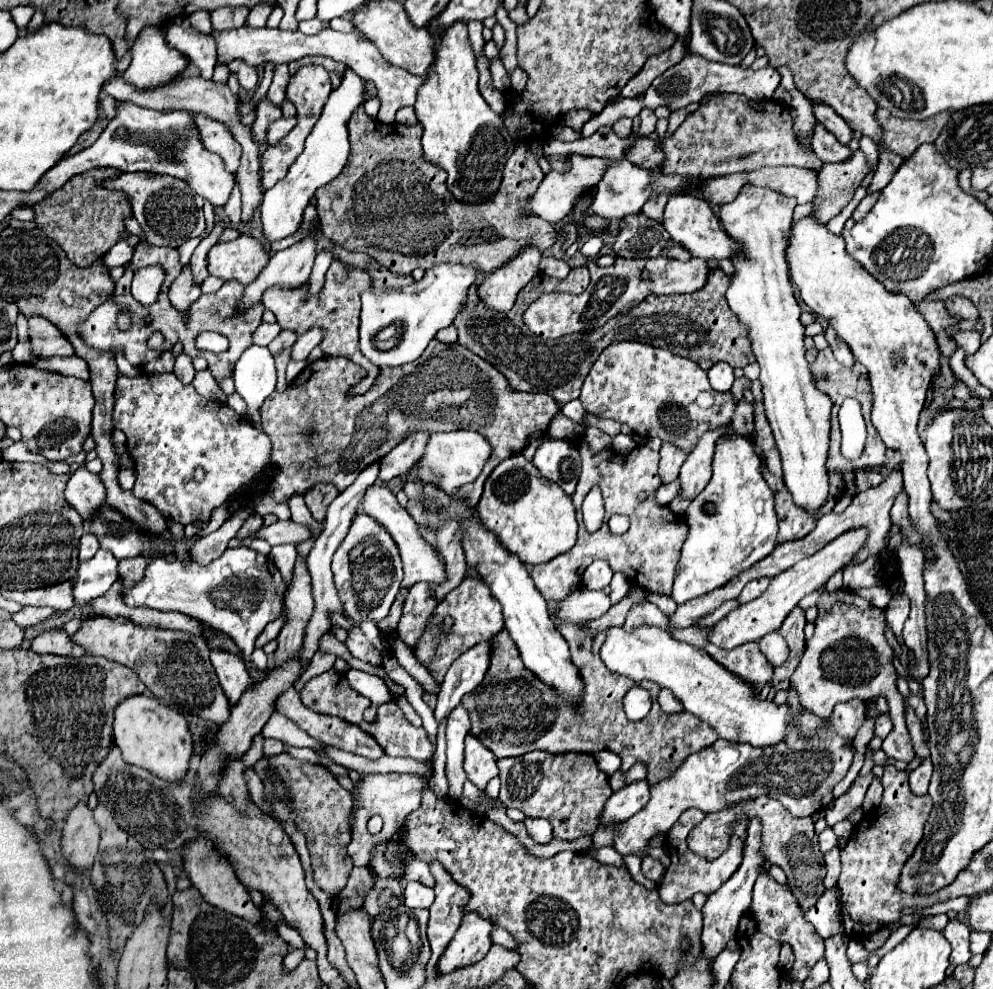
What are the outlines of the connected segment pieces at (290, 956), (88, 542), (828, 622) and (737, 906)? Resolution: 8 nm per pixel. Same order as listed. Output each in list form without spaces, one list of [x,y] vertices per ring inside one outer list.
[[[305,945],[304,948],[292,949],[283,960],[283,966],[285,972],[290,972],[294,970],[299,963],[305,958],[305,950],[308,946]]]
[[[84,534],[80,540],[80,562],[90,560],[98,550],[98,540],[92,534]]]
[[[826,586],[818,588],[818,616],[816,616],[816,632],[806,644],[806,652],[792,674],[792,688],[798,692],[804,708],[814,712],[820,718],[828,718],[832,714],[834,704],[844,700],[870,700],[876,696],[886,696],[890,706],[890,718],[894,722],[894,730],[888,738],[884,738],[882,750],[888,758],[912,762],[914,748],[904,722],[904,704],[902,694],[896,688],[896,670],[892,666],[894,650],[888,646],[884,638],[886,618],[884,612],[874,608],[868,600],[858,598],[850,590],[834,590],[828,592]]]
[[[752,818],[750,820],[750,826],[748,826],[748,838],[746,838],[746,848],[744,848],[744,860],[740,864],[740,868],[732,874],[732,878],[722,884],[716,892],[712,892],[702,908],[702,918],[704,918],[704,928],[702,928],[702,942],[704,942],[704,954],[708,958],[716,958],[726,942],[730,942],[732,938],[736,938],[736,930],[738,930],[738,922],[744,914],[746,908],[750,908],[752,904],[752,888],[754,888],[754,882],[756,882],[756,876],[758,872],[762,870],[762,866],[766,864],[764,860],[764,854],[760,852],[760,846],[762,846],[762,824],[758,818]]]

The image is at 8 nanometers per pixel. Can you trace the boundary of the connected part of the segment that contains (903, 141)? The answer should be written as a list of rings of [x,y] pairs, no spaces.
[[[878,108],[878,122],[884,126],[884,144],[902,158],[908,158],[924,142],[934,142],[948,122],[948,112],[930,116],[928,120],[902,120],[888,110]]]

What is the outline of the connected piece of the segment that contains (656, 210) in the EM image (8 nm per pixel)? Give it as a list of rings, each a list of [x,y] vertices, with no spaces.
[[[666,194],[654,196],[654,198],[650,198],[650,200],[644,204],[642,212],[648,214],[648,216],[652,216],[652,220],[662,222],[662,220],[664,220],[664,204],[666,204],[666,202],[668,202],[668,196],[666,196]]]

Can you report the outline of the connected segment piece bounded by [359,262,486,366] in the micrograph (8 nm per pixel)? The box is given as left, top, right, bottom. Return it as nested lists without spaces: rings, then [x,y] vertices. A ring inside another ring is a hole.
[[[436,264],[430,270],[426,270],[424,278],[416,284],[404,286],[404,288],[386,288],[386,290],[366,290],[360,294],[360,348],[366,358],[370,358],[378,366],[400,366],[408,364],[426,350],[430,340],[438,334],[438,330],[452,326],[456,312],[464,308],[468,288],[480,286],[480,280],[484,280],[484,272],[476,266],[464,266],[464,264]],[[402,322],[404,332],[398,338],[398,344],[392,350],[378,350],[376,348],[376,336],[386,326]]]

